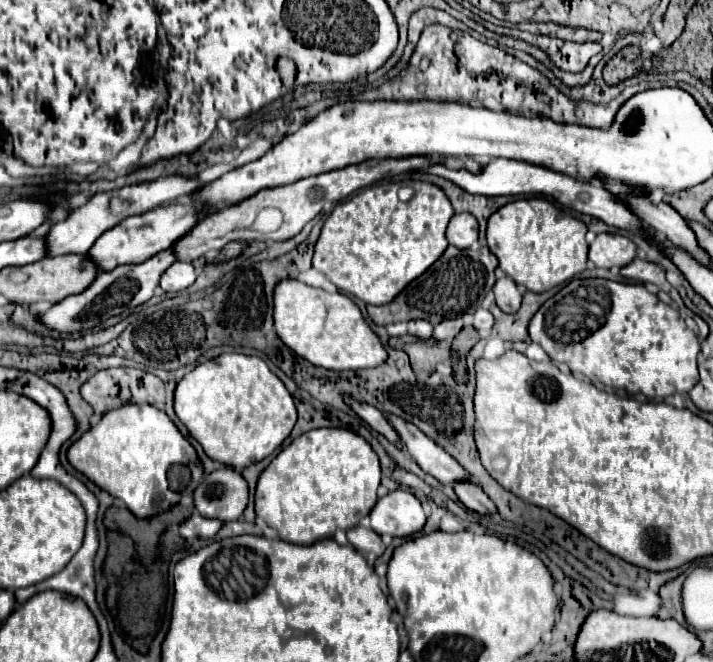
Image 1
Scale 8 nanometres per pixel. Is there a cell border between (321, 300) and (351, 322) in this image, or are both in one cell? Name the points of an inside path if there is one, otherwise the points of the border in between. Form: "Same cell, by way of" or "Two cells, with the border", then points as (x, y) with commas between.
Same cell, by way of (335, 310)

